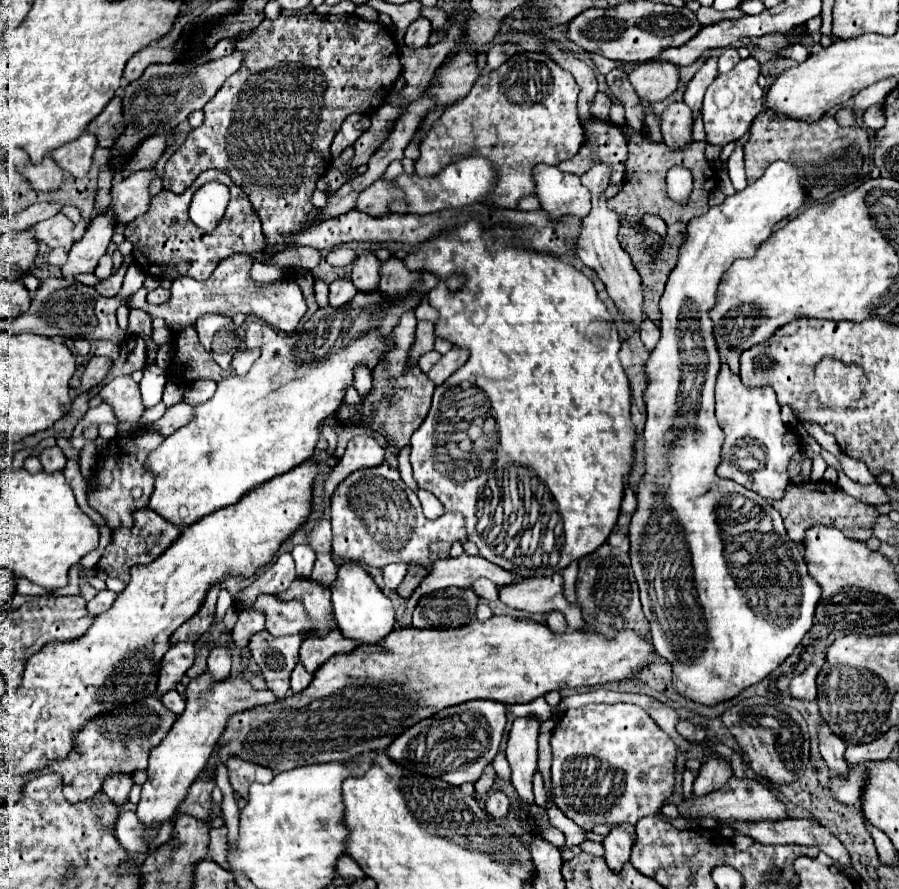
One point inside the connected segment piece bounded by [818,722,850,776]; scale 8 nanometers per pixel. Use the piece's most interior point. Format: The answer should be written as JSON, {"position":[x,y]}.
{"position":[832,748]}

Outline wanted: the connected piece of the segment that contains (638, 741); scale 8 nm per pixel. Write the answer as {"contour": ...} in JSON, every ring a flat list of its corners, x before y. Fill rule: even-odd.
{"contour":[[588,704,582,708,570,708,564,712,564,716,558,720,556,728,552,730,552,800,554,804,572,820,576,822,582,830,592,832,594,826,598,824,608,824,608,826,618,826,618,824,636,824,644,816,658,814,662,804,668,800,668,796,674,790,674,760,676,760,676,744,670,740,670,736,656,726,656,722,638,706,634,704]]}

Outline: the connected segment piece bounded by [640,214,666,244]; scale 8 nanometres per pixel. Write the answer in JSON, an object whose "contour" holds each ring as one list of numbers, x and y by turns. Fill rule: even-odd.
{"contour":[[646,214,642,220,640,220,640,226,648,232,654,232,660,236,660,244,664,244,664,236,666,236,666,224,660,216,654,216,654,214]]}

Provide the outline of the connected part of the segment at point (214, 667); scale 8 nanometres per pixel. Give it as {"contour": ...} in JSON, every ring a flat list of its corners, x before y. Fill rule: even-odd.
{"contour":[[218,646,214,650,210,650,208,654,208,670,216,680,224,680,230,676,230,650,228,646]]}

